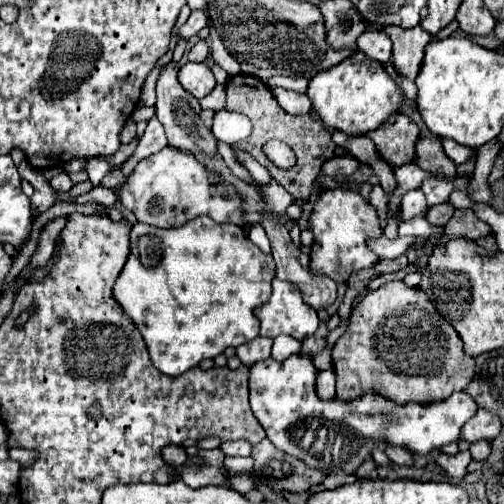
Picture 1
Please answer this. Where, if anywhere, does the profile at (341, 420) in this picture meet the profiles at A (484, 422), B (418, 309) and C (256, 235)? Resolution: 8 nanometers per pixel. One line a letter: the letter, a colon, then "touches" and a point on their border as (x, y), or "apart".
A: touches (466, 422)
B: touches (399, 404)
C: apart

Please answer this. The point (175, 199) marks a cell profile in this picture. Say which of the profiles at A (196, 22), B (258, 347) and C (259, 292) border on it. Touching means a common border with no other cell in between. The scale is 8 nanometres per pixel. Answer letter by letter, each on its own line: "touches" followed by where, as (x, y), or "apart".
A: apart
B: apart
C: touches (190, 220)

